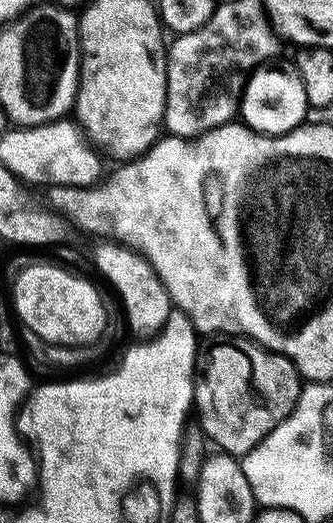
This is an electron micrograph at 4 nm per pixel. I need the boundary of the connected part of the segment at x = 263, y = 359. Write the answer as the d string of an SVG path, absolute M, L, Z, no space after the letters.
M220 334L207 342L210 343L207 346L205 343L198 352L194 383L196 418L207 439L213 445L215 442L219 451L231 456L241 456L256 448L256 444L260 444L260 440L264 440L264 436L268 436L268 432L272 432L276 424L280 424L294 411L304 382L290 358L285 358L274 350L267 350L245 336Z

